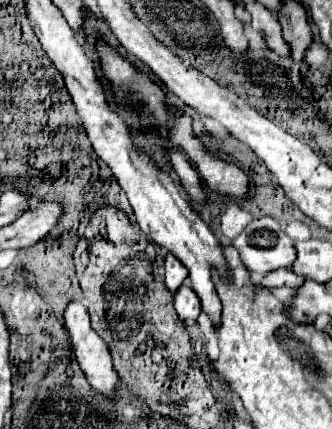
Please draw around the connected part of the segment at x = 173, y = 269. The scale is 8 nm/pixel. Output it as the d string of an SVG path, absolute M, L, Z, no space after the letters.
M171 253L165 257L165 285L169 291L177 291L187 277L187 269Z

